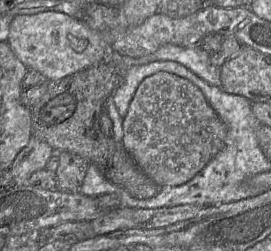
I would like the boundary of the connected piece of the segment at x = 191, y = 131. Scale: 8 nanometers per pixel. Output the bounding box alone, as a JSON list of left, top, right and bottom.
[122,72,227,186]

